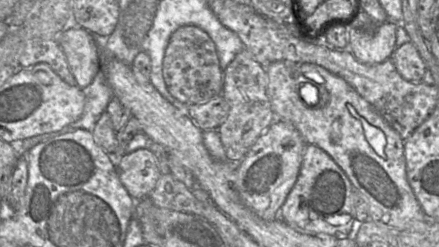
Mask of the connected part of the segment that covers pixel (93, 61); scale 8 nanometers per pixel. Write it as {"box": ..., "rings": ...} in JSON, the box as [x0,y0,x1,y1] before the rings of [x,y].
{"box":[57,26,101,89],"rings":[[[78,26],[64,29],[57,38],[77,85],[86,89],[101,71],[101,39]]]}

